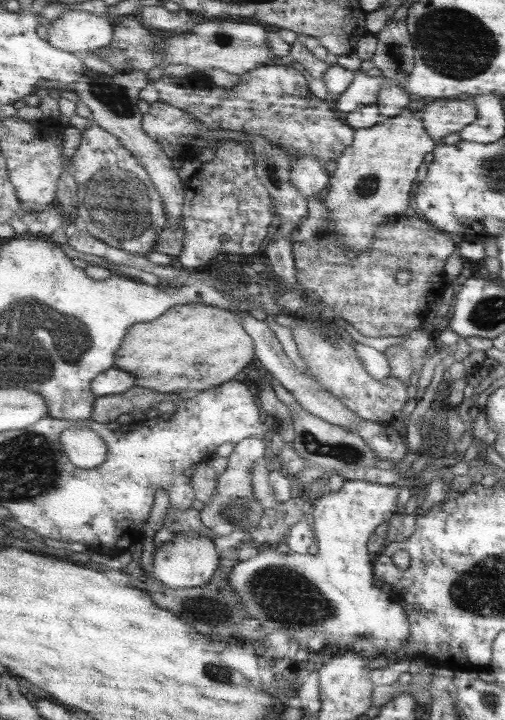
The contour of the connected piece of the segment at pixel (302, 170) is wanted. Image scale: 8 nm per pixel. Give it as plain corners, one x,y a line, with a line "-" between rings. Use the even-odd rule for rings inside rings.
302,156
291,169
292,183
308,199
321,194
330,184
331,173
314,156

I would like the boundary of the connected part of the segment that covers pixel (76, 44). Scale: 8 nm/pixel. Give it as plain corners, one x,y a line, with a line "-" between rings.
69,11
55,19
47,40
59,50
89,53
104,49
114,41
115,21
89,11

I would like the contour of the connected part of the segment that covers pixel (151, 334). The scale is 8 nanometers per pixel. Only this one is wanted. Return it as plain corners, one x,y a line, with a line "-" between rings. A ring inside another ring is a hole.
184,304
173,307
165,318
157,318
157,322
145,322
133,326
129,330
129,338
125,338
125,346
121,346
121,358
117,358
117,366
127,370
139,378
139,386
151,388
157,392
204,392
226,382
233,381
237,374
243,373
251,362
257,361
257,352
253,338
245,332
242,318
233,311
206,304

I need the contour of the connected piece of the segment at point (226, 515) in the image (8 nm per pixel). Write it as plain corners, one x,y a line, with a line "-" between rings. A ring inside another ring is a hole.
252,436
236,444
233,452
227,457
228,465
225,472
219,475
214,497
209,499
200,510
202,523
219,539
227,535
231,536
231,532
238,529
243,529
245,533
248,533
252,528
260,525
265,508
261,506
260,500
256,497
253,482
251,482
251,473
255,469
257,460
263,459
265,452
267,452
265,437

